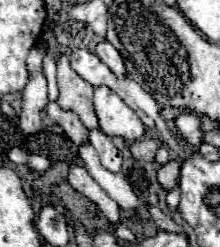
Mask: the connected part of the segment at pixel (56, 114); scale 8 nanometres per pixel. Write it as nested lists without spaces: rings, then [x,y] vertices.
[[[50,102],[50,104],[46,106],[46,114],[64,128],[66,136],[68,136],[76,146],[82,146],[82,144],[90,142],[90,130],[80,122],[80,118],[78,118],[74,112],[64,112],[62,108],[58,108],[56,102]]]

